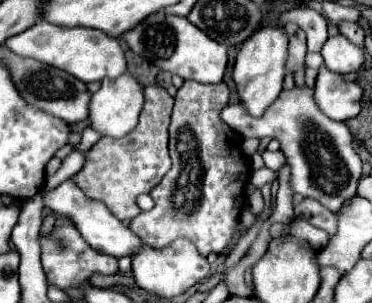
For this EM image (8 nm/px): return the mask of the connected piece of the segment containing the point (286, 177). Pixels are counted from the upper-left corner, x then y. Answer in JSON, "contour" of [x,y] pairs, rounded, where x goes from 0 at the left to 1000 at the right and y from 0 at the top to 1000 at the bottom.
{"contour":[[[769,538],[747,568],[750,617],[742,644],[742,680],[723,733],[777,739],[790,723],[785,680],[788,630],[780,614],[780,551]]]}

